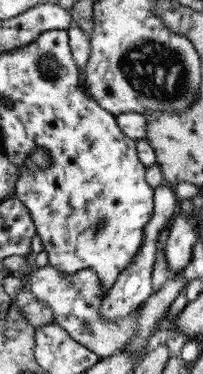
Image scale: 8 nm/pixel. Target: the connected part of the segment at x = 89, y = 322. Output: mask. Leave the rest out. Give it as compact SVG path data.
M53 265L36 267L27 280L22 279L22 287L17 291L21 293L23 289L29 289L33 298L37 298L47 309L53 311L53 323L57 323L61 329L70 333L71 339L87 347L97 356L105 358L120 351L124 351L129 340L136 334L137 318L139 318L140 307L135 307L129 315L121 317L119 321L103 321L99 315L99 306L103 302L101 295L101 285L97 273L90 269L82 269L75 272L75 275L63 275Z

